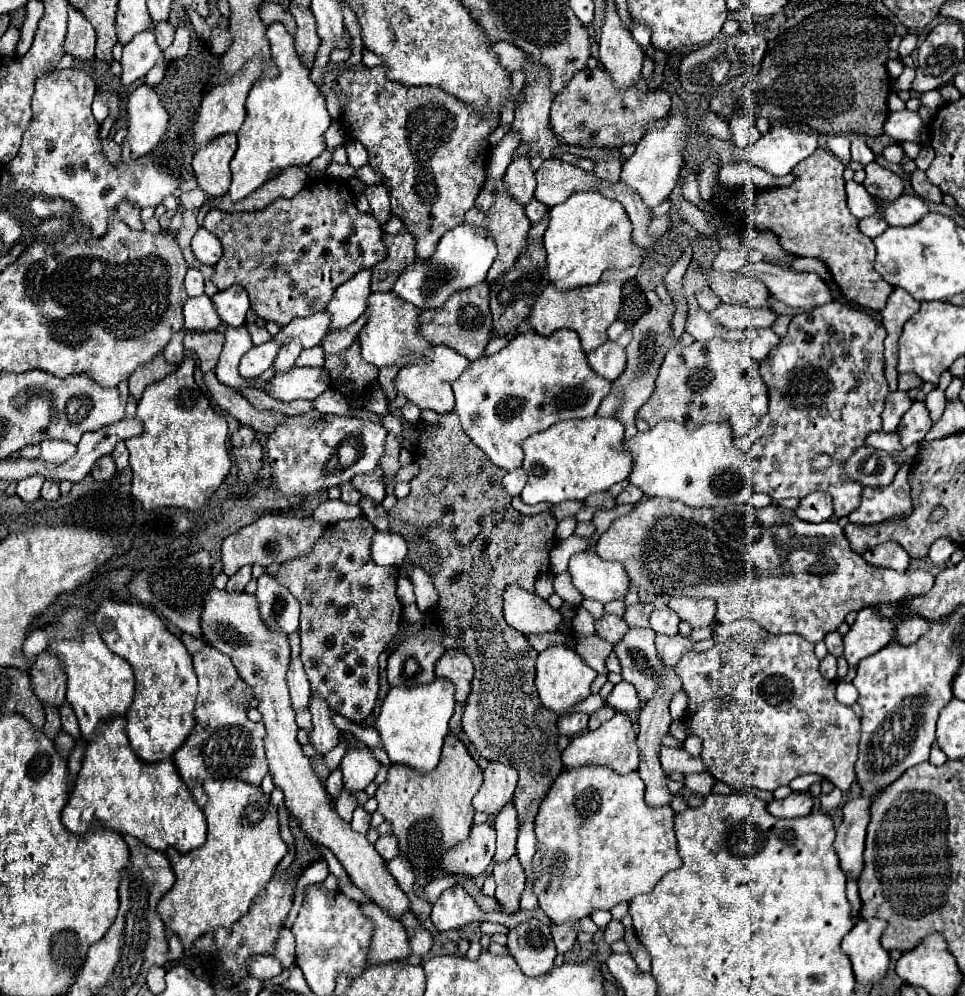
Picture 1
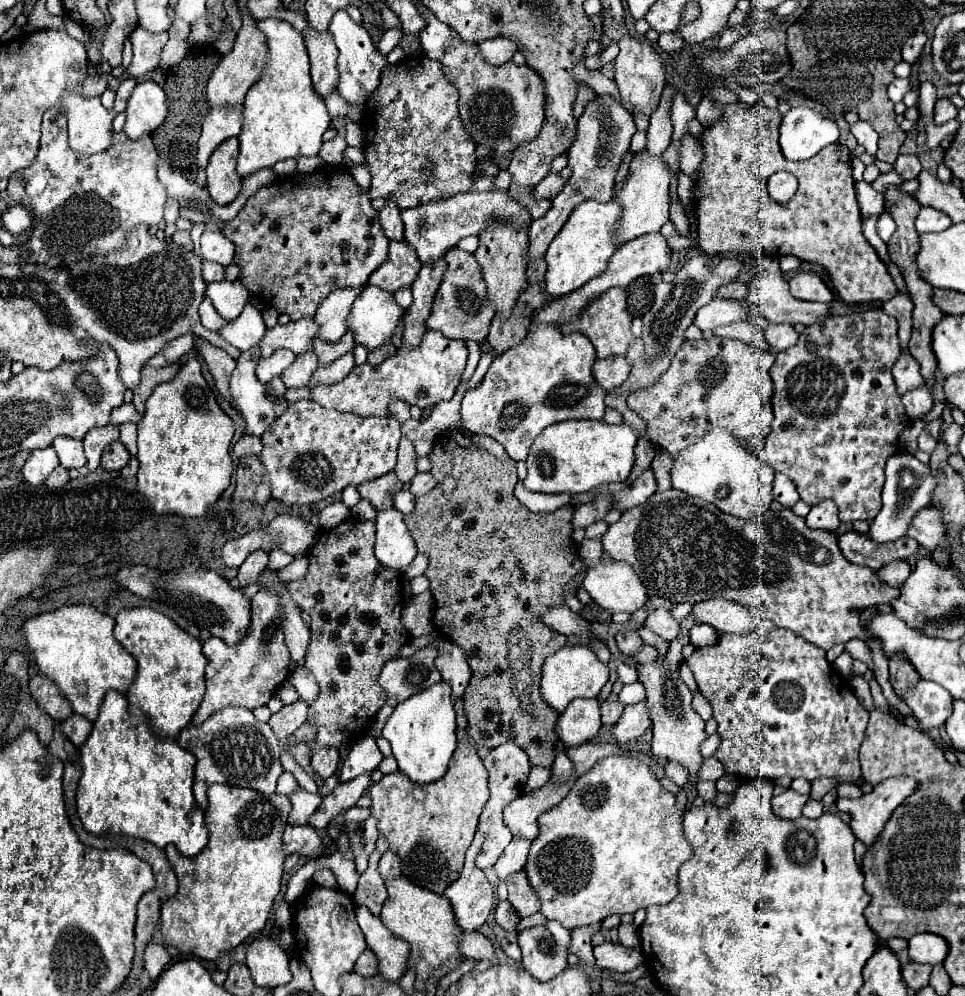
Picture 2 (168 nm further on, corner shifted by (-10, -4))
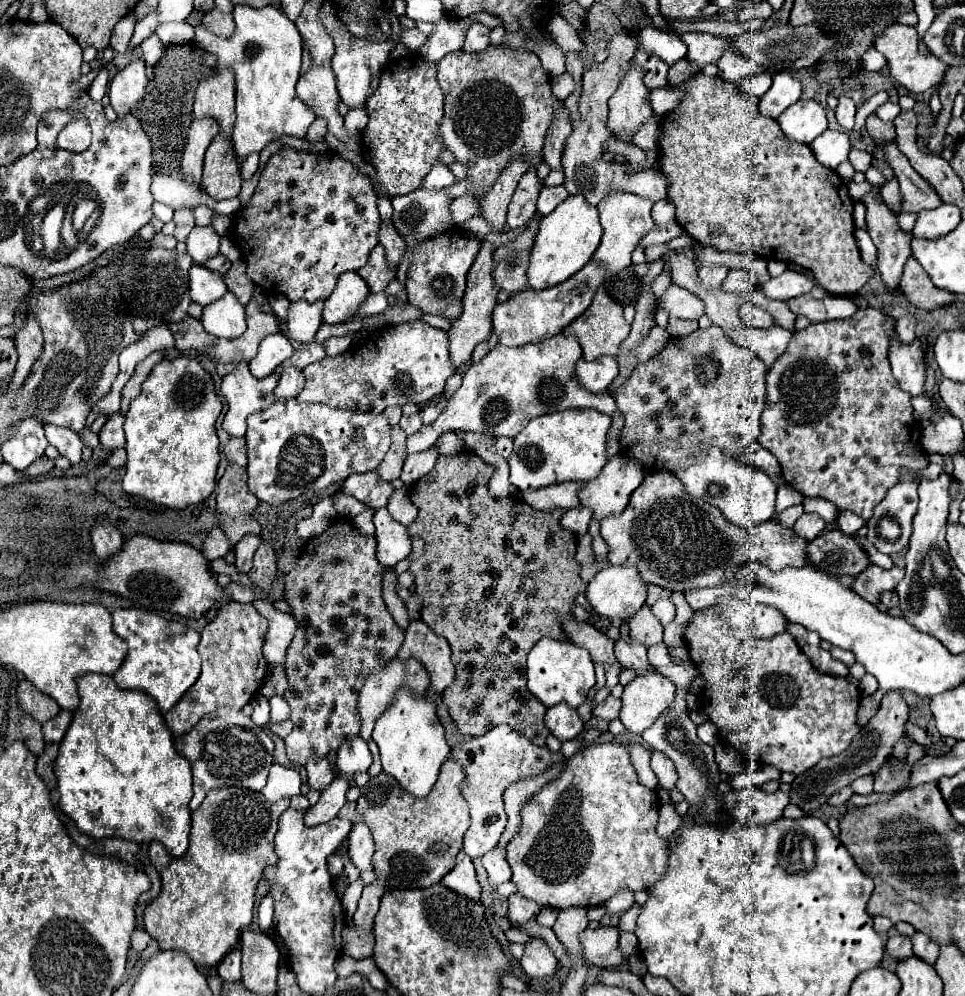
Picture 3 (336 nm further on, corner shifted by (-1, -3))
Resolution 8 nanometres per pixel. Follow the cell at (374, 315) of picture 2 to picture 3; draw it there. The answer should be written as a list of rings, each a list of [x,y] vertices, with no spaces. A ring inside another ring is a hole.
[[[342,273],[332,295],[324,301],[322,319],[326,323],[342,323],[356,313],[368,297],[368,285],[358,273]]]

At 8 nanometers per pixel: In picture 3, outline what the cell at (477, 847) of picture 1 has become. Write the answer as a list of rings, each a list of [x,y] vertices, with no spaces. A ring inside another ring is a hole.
[[[508,725],[494,727],[486,735],[456,743],[450,749],[450,757],[460,761],[466,775],[466,779],[462,781],[462,795],[470,805],[470,827],[464,835],[464,853],[472,859],[482,857],[484,853],[494,849],[506,827],[508,817],[502,801],[502,793],[506,791],[506,787],[510,787],[514,781],[536,777],[550,765],[564,761],[564,755],[560,751],[550,751],[546,745],[532,745],[532,741],[528,741],[524,735],[516,733]]]

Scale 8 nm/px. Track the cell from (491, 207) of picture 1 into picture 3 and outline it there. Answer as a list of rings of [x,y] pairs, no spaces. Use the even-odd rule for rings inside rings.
[[[482,241],[482,247],[478,251],[478,257],[474,261],[474,265],[468,271],[468,285],[464,291],[464,301],[462,301],[462,315],[452,321],[452,327],[448,329],[448,339],[450,339],[450,359],[454,363],[456,369],[460,369],[472,355],[474,347],[484,341],[490,333],[492,333],[492,307],[496,305],[496,295],[498,295],[498,287],[492,281],[492,267],[494,267],[494,259],[492,259],[494,247],[488,245],[486,241]]]

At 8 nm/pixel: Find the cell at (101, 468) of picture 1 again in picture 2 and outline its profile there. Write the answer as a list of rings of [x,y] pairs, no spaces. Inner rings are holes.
[[[113,442],[109,444],[105,450],[103,450],[103,458],[101,458],[101,466],[103,470],[107,472],[113,472],[113,470],[121,470],[127,466],[129,462],[129,452],[125,450],[125,446],[121,442]]]

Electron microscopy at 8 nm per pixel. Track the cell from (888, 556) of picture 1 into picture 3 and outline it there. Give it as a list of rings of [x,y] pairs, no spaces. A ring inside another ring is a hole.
[[[868,565],[868,569],[856,577],[852,589],[866,597],[870,603],[880,605],[880,595],[884,591],[894,591],[902,579],[904,579],[902,567],[892,567],[886,571],[876,565]]]

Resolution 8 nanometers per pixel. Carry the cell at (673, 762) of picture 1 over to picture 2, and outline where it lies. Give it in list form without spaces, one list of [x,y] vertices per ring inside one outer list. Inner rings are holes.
[[[669,760],[669,762],[665,764],[665,770],[669,772],[669,776],[671,776],[675,782],[683,782],[683,780],[687,780],[687,778],[689,778],[687,768],[685,768],[685,766],[681,766],[681,764],[679,764],[679,762],[675,762],[675,760]]]

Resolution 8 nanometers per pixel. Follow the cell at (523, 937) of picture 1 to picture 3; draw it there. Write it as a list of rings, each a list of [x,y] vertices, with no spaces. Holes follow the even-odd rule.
[[[532,939],[526,943],[524,957],[520,959],[522,969],[528,977],[534,979],[546,979],[556,973],[558,961],[552,953],[552,949],[542,941],[542,939]]]

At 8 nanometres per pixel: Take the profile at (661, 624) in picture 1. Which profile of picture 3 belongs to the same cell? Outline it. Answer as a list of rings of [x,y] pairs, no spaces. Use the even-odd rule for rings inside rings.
[[[642,607],[630,621],[628,621],[628,627],[630,627],[630,639],[634,641],[640,641],[642,645],[650,647],[650,645],[656,645],[662,641],[662,623],[654,617],[652,609],[650,607]]]

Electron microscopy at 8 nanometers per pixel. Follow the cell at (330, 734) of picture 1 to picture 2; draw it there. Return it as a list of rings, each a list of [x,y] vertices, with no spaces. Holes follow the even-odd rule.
[[[319,746],[319,748],[313,750],[311,764],[313,764],[315,772],[321,778],[327,780],[331,774],[337,772],[337,766],[339,766],[339,750],[333,748],[333,746]]]

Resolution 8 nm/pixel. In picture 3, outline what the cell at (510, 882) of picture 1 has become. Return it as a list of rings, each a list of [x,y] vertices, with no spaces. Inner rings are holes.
[[[518,893],[512,895],[510,899],[510,909],[508,909],[508,919],[510,923],[528,923],[530,919],[536,919],[538,911],[540,911],[540,905],[536,905],[534,901],[526,899],[526,897],[520,897]]]

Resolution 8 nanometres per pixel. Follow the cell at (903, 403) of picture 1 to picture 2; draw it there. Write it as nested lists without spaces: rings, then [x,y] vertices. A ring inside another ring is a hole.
[[[911,354],[899,356],[899,360],[893,368],[893,378],[897,382],[899,396],[903,396],[909,390],[915,390],[917,386],[925,386],[925,380],[921,378],[921,368]]]

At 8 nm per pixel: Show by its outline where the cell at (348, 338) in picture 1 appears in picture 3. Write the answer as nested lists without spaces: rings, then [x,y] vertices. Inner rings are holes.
[[[304,343],[300,349],[294,351],[294,355],[290,357],[290,363],[298,369],[304,369],[310,363],[316,363],[320,359],[324,359],[324,345],[320,343]]]

